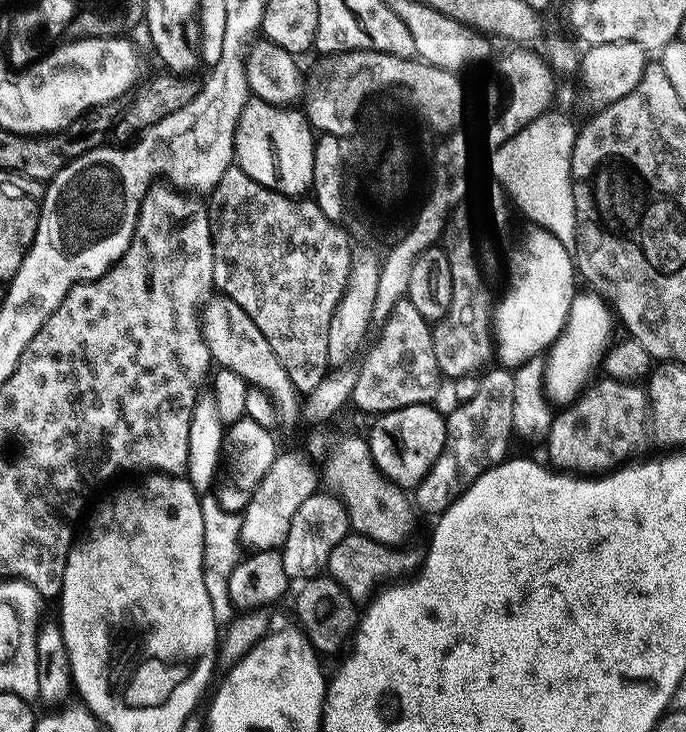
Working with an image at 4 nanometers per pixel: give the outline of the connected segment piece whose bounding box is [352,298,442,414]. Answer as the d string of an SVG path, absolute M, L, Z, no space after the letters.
M405 298L399 301L393 312L393 317L381 327L379 334L380 338L369 350L362 364L360 365L359 363L357 367L358 374L352 399L353 405L356 404L364 412L379 414L389 411L386 406L388 402L390 404L399 404L402 407L402 402L408 404L408 400L412 400L412 396L420 396L420 394L410 394L410 390L441 391L442 377L440 375L440 367L437 366L437 359L434 358L429 321L418 314L418 310L415 309L409 300Z

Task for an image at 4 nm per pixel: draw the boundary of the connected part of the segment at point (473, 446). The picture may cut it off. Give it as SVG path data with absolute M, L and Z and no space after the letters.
M496 366L485 371L479 380L476 393L465 404L458 405L452 413L447 413L446 446L442 454L438 454L438 462L434 462L426 478L422 478L414 490L414 504L421 513L439 514L446 511L473 482L486 474L486 470L495 464L503 464L509 455L508 443L514 440L515 378L507 367Z

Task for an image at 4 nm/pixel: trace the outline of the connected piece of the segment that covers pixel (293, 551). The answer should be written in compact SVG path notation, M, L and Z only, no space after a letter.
M315 492L306 498L294 514L286 542L280 549L282 566L288 578L303 582L319 575L327 567L331 551L349 532L348 515L339 499L328 492Z

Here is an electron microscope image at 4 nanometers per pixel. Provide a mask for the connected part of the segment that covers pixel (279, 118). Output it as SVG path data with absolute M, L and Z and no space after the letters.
M249 99L234 134L234 164L254 182L280 195L300 198L311 189L314 174L314 132L296 110Z

